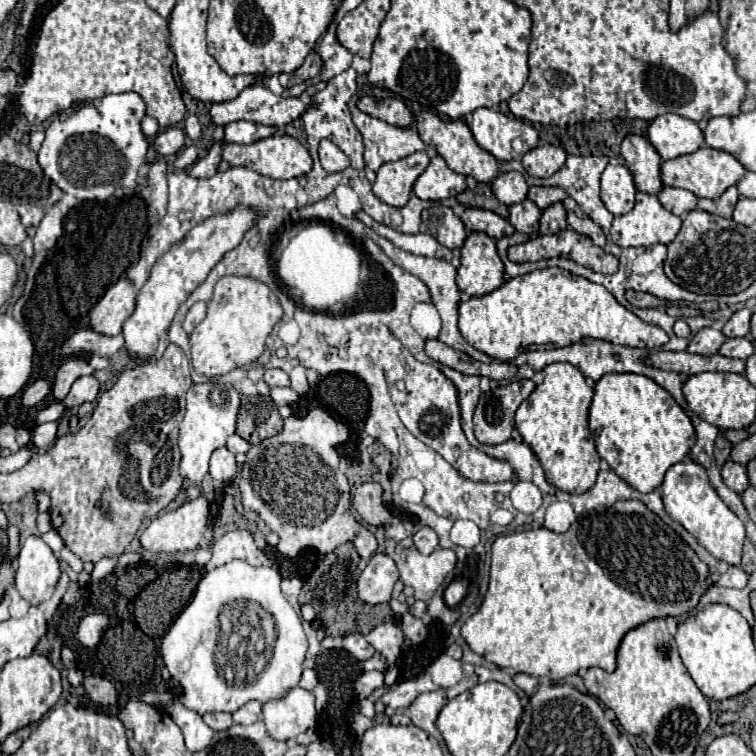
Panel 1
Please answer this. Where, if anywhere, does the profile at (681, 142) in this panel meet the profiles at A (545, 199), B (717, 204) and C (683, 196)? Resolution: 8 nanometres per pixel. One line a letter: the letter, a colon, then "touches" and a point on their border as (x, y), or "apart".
A: apart
B: apart
C: apart

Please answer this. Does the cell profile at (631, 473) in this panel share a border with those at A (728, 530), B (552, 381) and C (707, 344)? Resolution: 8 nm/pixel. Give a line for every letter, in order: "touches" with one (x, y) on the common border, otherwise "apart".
A: touches (668, 469)
B: touches (589, 430)
C: apart

